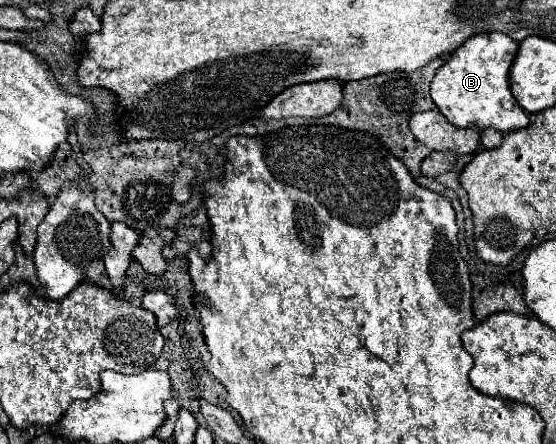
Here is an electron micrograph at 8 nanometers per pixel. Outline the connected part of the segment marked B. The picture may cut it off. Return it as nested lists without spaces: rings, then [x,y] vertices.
[[[480,33],[468,39],[462,47],[452,53],[430,85],[434,105],[442,115],[456,127],[478,127],[498,129],[510,133],[528,127],[528,113],[518,105],[510,91],[510,67],[516,59],[518,43],[504,33]]]

